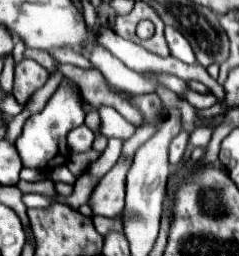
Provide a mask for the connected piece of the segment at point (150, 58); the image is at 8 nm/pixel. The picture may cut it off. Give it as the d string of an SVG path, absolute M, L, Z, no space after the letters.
M109 27L99 29L99 43L105 49L109 49L117 59L121 59L129 69L133 69L137 73L165 71L165 73L173 73L173 75L177 75L177 77L181 77L185 81L195 79L195 81L205 83L217 95L217 99L223 97L223 87L209 77L209 73L207 73L207 69L203 65L197 65L197 63L195 65L185 65L183 61L177 61L171 55L169 57L159 57L159 55L147 51L145 47L119 37Z

